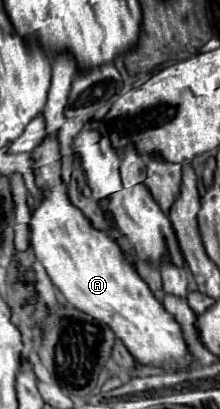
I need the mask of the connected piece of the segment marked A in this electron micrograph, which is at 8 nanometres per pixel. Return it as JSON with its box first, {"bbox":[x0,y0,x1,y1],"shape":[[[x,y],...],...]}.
{"bbox":[29,55,191,371],"shape":[[[57,55],[53,61],[47,103],[43,107],[47,135],[43,143],[31,151],[35,185],[43,199],[41,205],[31,213],[29,245],[65,301],[75,309],[95,317],[97,321],[111,325],[113,333],[127,345],[137,363],[159,365],[167,371],[171,371],[175,363],[191,365],[191,355],[187,353],[187,345],[175,317],[171,317],[159,305],[147,283],[137,275],[133,265],[125,261],[115,239],[109,233],[95,229],[83,211],[77,209],[67,197],[67,185],[61,179],[61,151],[57,133],[65,123],[63,109],[67,103],[67,89],[71,89],[71,81],[75,77],[75,61],[71,61],[71,55]]]}

